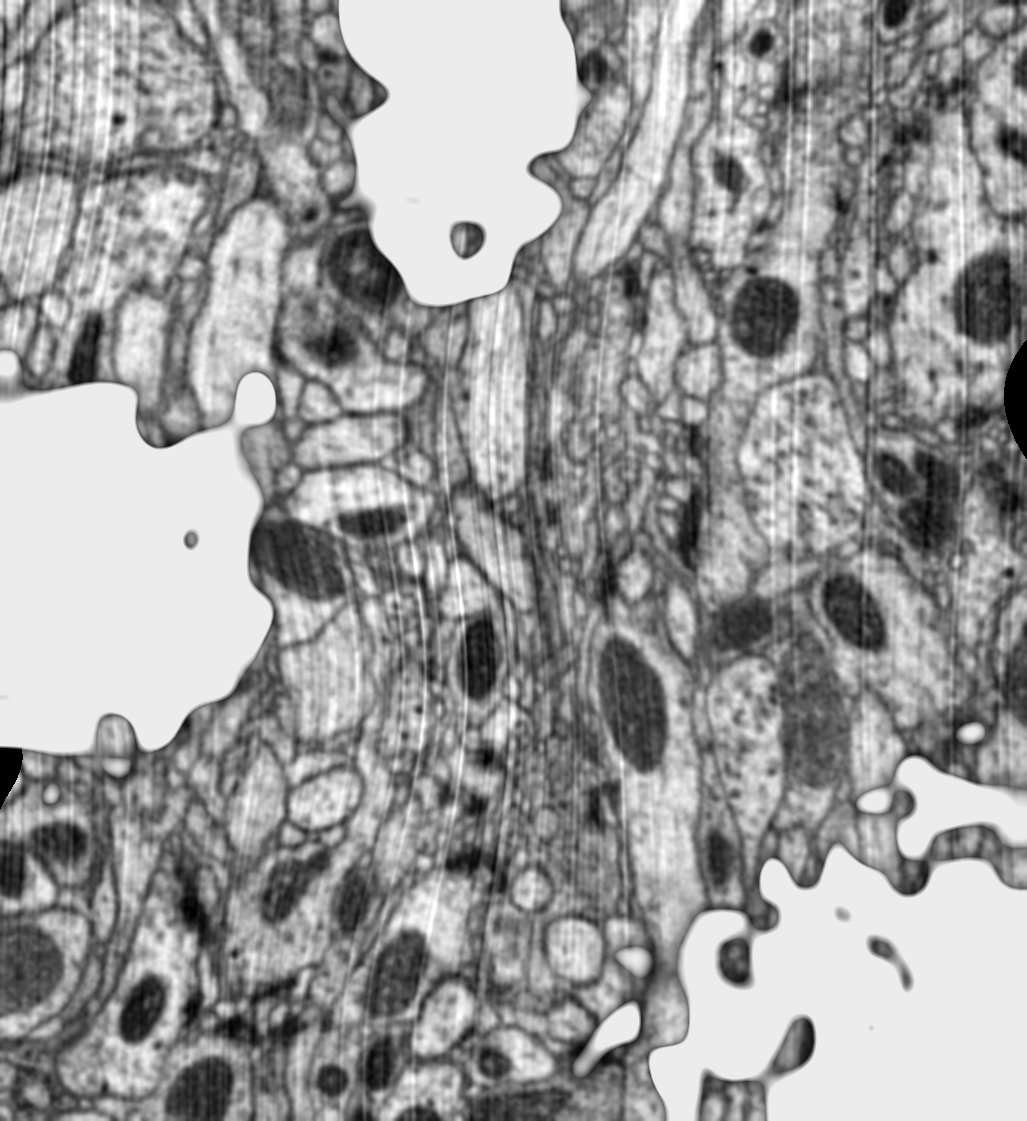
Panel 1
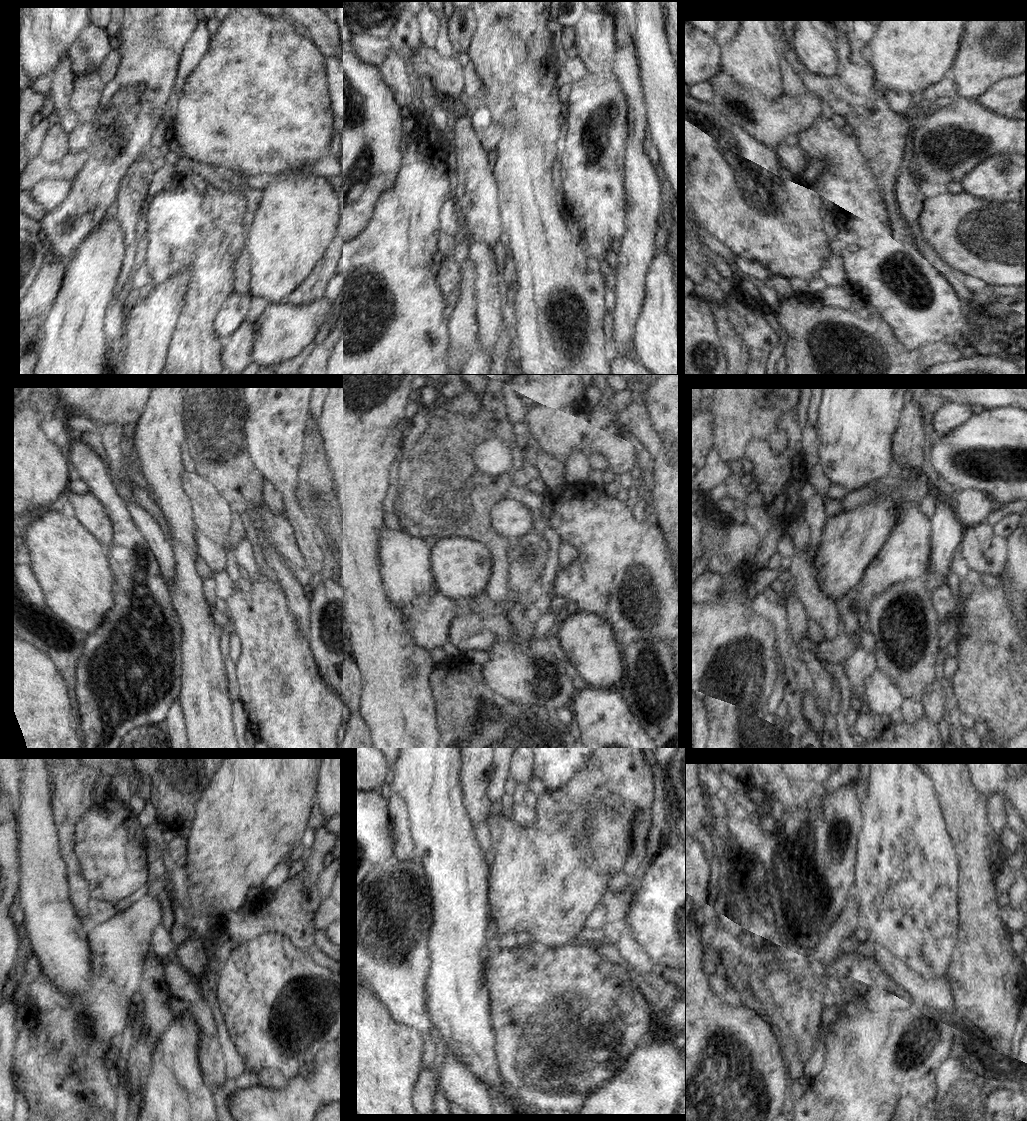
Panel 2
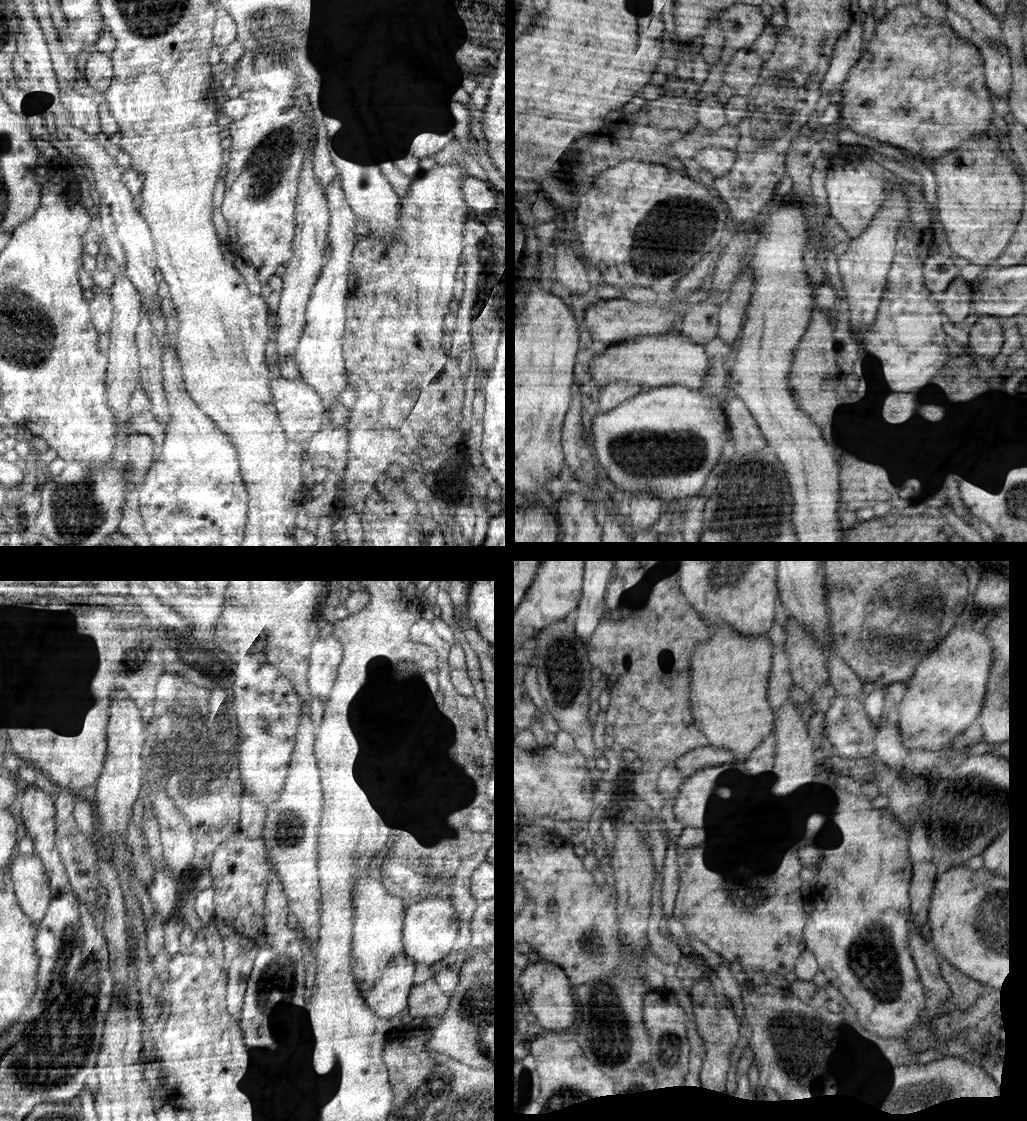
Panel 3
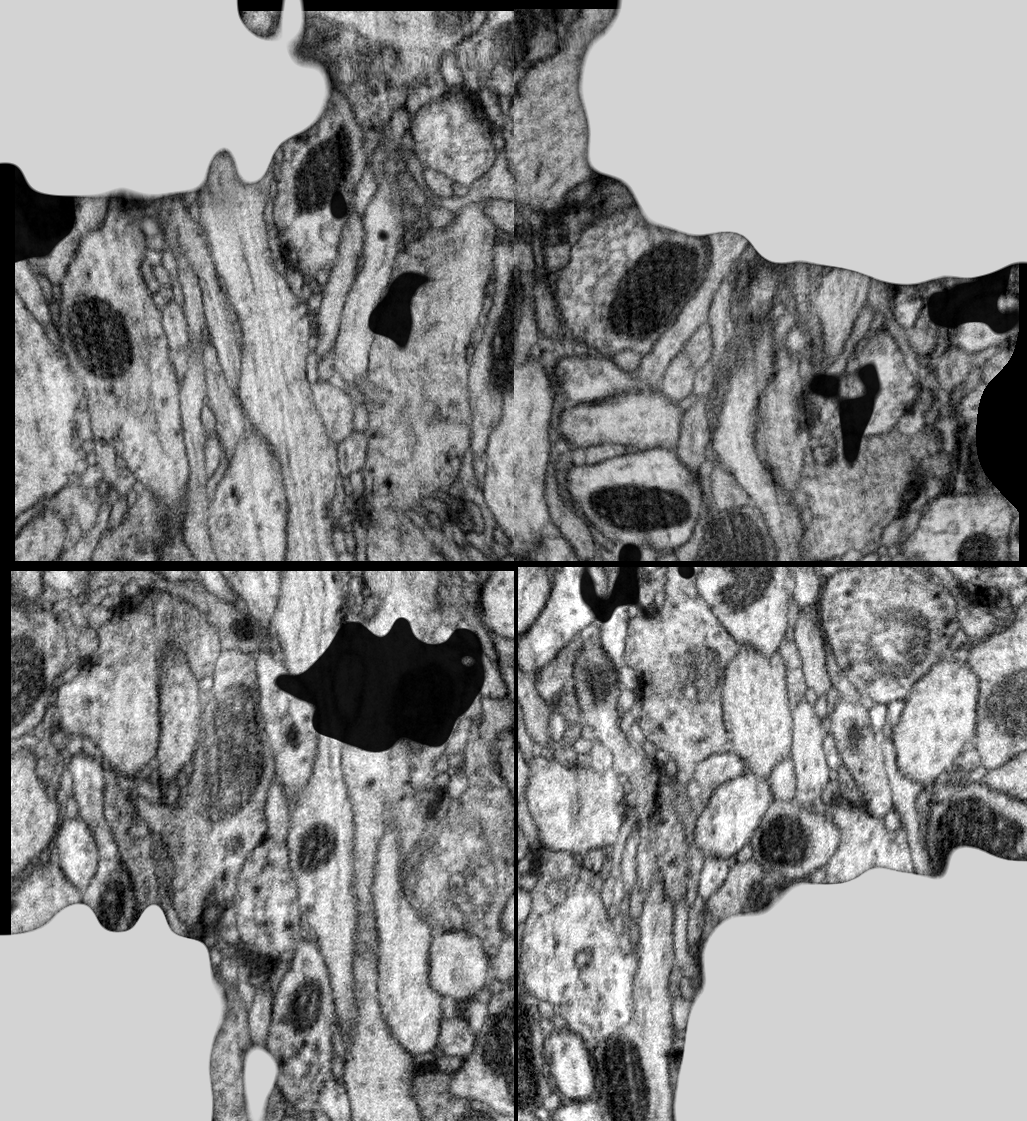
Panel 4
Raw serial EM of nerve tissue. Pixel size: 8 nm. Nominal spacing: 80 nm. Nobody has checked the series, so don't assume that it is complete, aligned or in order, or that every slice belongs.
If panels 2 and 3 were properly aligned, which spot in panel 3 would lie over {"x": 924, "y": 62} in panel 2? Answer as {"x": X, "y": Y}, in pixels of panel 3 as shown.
{"x": 956, "y": 710}

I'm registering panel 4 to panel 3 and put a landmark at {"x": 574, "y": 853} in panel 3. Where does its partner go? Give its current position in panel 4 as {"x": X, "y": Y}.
{"x": 601, "y": 890}

